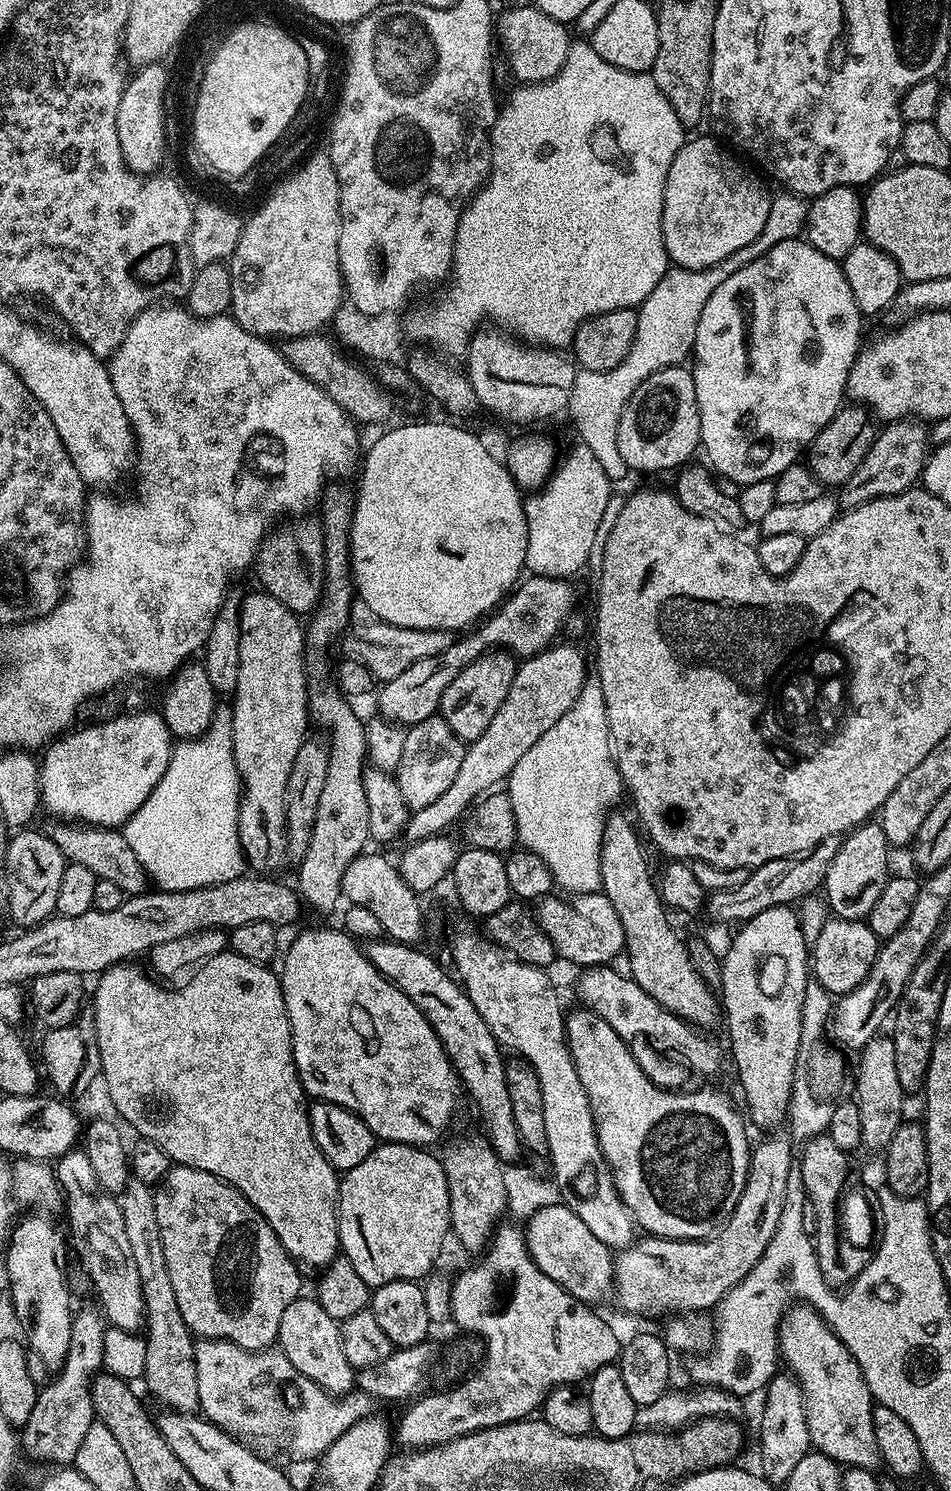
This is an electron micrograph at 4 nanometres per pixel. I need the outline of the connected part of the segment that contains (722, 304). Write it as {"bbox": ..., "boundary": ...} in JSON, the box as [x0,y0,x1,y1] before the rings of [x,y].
{"bbox":[690,238,862,486],"boundary":[[[804,238],[779,242],[762,257],[743,266],[742,270],[735,271],[726,282],[722,282],[722,286],[714,290],[698,321],[697,336],[693,344],[696,365],[691,365],[690,371],[694,378],[694,390],[698,394],[702,452],[708,455],[707,463],[719,475],[732,478],[739,486],[763,480],[775,481],[782,470],[797,463],[805,455],[808,445],[814,442],[816,435],[835,418],[845,403],[848,375],[862,347],[860,320],[862,321],[862,314],[858,310],[858,302],[854,302],[854,290],[850,290],[850,282],[846,282],[841,261],[831,260],[826,254],[822,254],[822,250],[814,250],[814,246]]]}

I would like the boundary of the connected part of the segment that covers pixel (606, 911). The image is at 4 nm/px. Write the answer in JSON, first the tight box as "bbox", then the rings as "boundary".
{"bbox":[534,891,626,969],"boundary":[[[603,891],[578,892],[567,898],[559,895],[543,896],[534,904],[536,921],[556,947],[557,957],[561,961],[580,964],[581,969],[595,968],[598,964],[611,965],[615,961],[612,959],[625,951],[626,937],[622,918],[618,918],[618,910],[614,910],[610,898],[606,898]]]}

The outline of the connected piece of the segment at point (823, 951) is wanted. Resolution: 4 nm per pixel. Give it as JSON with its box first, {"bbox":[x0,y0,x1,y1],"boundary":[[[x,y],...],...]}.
{"bbox":[810,918,882,997],"boundary":[[[830,918],[810,944],[810,970],[815,981],[833,997],[845,996],[854,990],[870,974],[882,941],[870,930],[864,920],[842,920]]]}

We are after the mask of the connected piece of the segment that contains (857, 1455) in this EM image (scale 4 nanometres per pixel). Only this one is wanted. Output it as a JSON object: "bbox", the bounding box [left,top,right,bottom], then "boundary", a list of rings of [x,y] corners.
{"bbox":[778,1302,877,1468],"boundary":[[[796,1302],[785,1316],[783,1313],[778,1335],[779,1355],[788,1363],[787,1371],[804,1391],[811,1447],[841,1466],[868,1468],[872,1456],[874,1460],[877,1455],[872,1429],[874,1401],[853,1349],[844,1345],[847,1343],[811,1304],[803,1302]]]}

